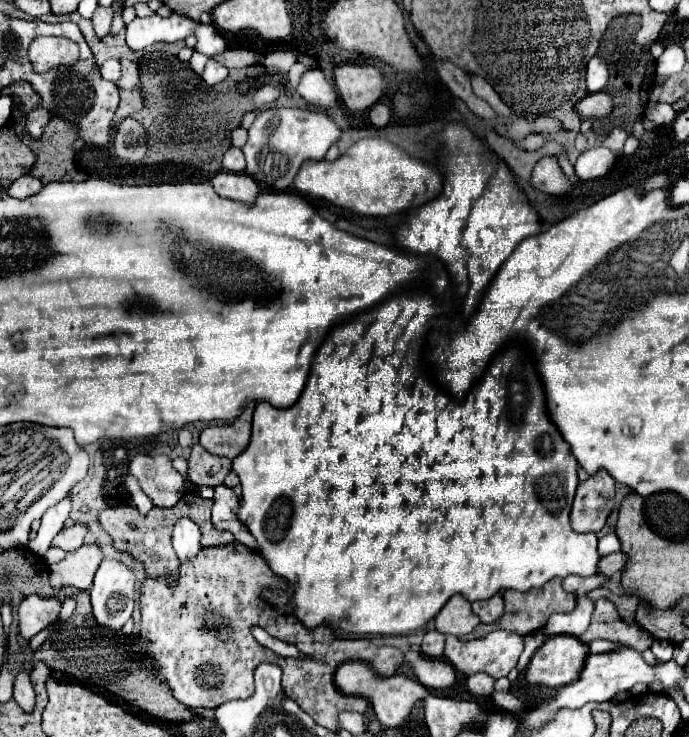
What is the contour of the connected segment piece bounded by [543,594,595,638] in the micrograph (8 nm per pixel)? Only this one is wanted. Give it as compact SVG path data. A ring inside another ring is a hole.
M579 594L577 596L577 606L575 606L573 612L549 616L549 620L547 620L545 628L543 628L545 636L569 634L569 636L579 638L587 630L587 626L591 622L593 608L595 608L595 602L587 594Z

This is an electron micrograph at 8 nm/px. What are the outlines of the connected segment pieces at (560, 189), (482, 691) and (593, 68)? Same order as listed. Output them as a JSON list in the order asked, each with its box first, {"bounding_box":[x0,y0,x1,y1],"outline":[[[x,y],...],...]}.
[{"bounding_box":[531,156,573,196],"outline":[[[543,156],[533,172],[531,172],[533,188],[553,194],[553,196],[567,196],[573,192],[573,182],[563,174],[557,156]]]},{"bounding_box":[467,674,493,696],"outline":[[[473,674],[467,678],[467,688],[475,696],[491,696],[493,694],[493,678],[489,674]]]},{"bounding_box":[587,56,609,94],"outline":[[[593,56],[587,64],[587,90],[591,94],[599,92],[605,88],[607,80],[609,80],[609,70],[607,70],[605,60],[599,56]]]}]

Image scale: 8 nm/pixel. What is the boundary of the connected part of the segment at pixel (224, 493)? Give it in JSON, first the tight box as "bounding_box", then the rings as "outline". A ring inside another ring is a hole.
{"bounding_box":[213,484,259,550],"outline":[[[225,484],[215,486],[215,498],[213,498],[213,526],[217,530],[227,530],[235,536],[237,542],[245,544],[251,550],[259,550],[253,534],[239,522],[239,498],[237,494],[227,488]]]}

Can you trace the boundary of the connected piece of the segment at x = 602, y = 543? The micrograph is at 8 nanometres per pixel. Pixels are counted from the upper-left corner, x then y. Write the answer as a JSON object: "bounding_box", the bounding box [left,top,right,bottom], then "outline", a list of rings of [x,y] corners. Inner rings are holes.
{"bounding_box":[599,532,621,556],"outline":[[[609,532],[607,536],[603,536],[603,538],[599,540],[599,554],[601,556],[618,552],[620,551],[620,548],[621,542],[619,542],[619,538],[617,538],[617,534],[615,534],[615,532]]]}

